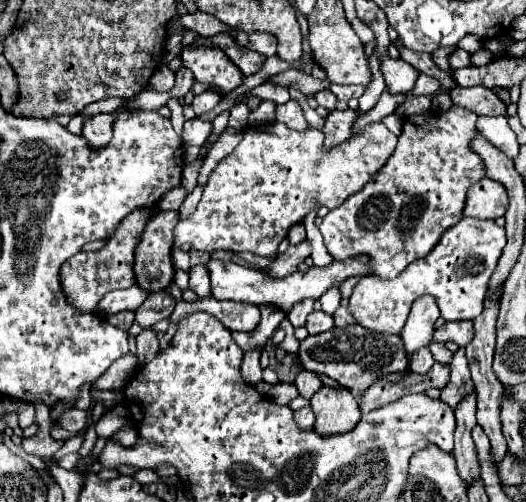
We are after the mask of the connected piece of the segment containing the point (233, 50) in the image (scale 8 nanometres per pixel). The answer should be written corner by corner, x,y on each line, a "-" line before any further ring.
216,34
212,38
204,38
204,36
198,36
194,40
194,46
210,46
210,48
222,48
222,52
242,70
244,76
250,76
250,74
256,74
262,64
264,64
264,56
262,54
256,54
252,50
248,50
246,46
240,46
230,34

